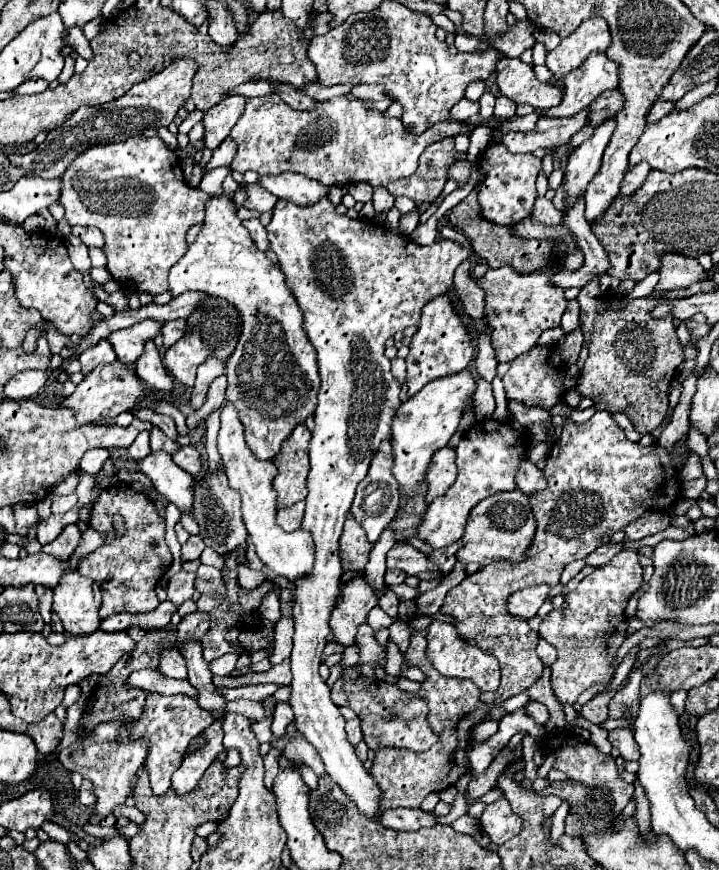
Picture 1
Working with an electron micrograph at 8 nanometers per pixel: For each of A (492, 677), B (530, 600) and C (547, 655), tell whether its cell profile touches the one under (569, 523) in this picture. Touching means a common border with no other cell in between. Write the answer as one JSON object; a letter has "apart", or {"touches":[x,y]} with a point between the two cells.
{"A":{"touches":[485,652]},"B":{"touches":[523,589]},"C":{"touches":[537,653]}}

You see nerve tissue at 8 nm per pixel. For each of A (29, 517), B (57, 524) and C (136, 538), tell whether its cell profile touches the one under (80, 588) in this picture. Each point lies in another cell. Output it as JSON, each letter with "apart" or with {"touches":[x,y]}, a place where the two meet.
{"A":"apart","B":"apart","C":{"touches":[99,589]}}

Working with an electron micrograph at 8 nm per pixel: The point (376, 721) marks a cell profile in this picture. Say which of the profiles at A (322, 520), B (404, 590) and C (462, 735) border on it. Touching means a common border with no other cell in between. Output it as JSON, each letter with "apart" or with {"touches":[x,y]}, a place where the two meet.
{"A":{"touches":[332,699]},"B":"apart","C":{"touches":[428,723]}}

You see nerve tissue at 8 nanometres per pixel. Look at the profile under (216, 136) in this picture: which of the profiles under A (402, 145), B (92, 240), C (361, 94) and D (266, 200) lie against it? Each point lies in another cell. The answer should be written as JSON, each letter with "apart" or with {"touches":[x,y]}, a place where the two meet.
{"A":{"touches":[238,118]},"B":"apart","C":"apart","D":"apart"}

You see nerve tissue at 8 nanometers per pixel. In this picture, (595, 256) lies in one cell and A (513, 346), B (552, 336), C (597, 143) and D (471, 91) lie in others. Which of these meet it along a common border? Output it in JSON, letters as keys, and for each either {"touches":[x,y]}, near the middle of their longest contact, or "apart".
{"A":{"touches":[555,282]},"B":"apart","C":{"touches":[573,206]},"D":"apart"}

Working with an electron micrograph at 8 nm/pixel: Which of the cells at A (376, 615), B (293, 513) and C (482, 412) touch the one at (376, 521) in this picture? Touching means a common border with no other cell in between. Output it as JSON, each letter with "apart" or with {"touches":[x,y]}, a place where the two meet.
{"A":"apart","B":"apart","C":"apart"}

